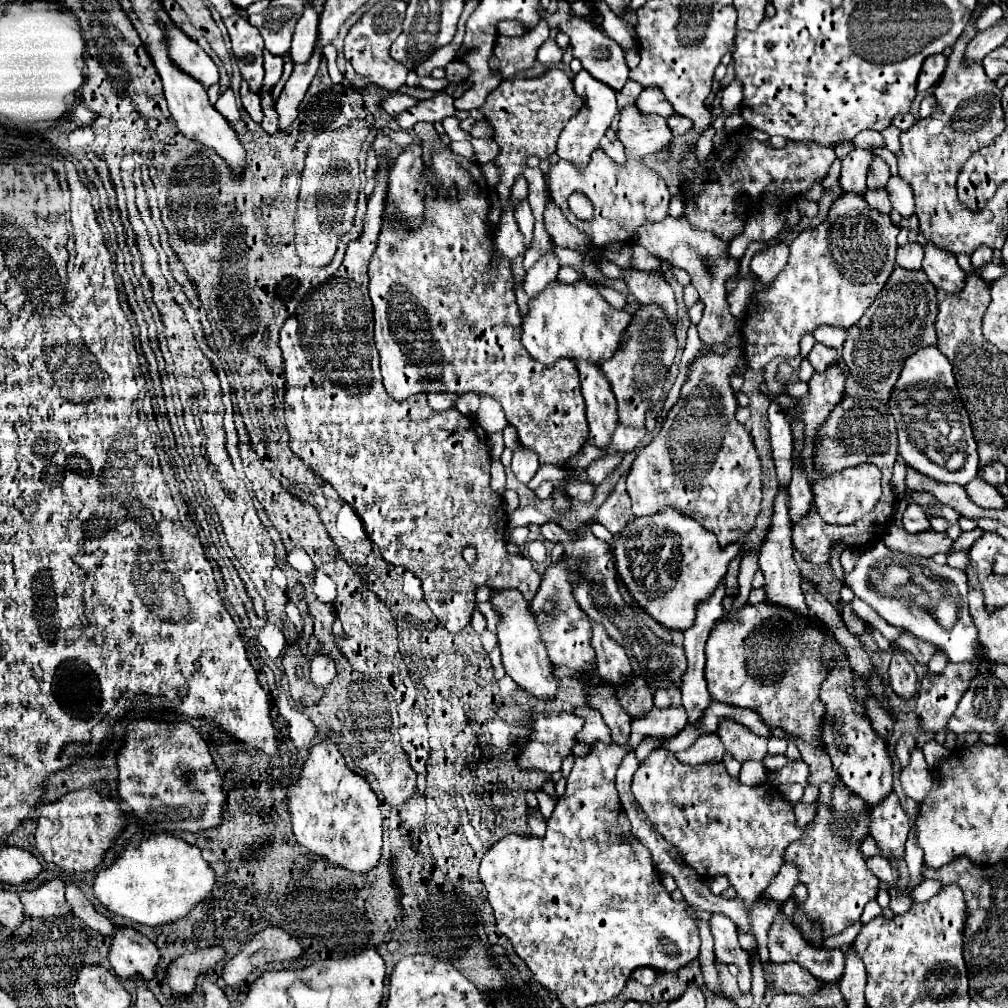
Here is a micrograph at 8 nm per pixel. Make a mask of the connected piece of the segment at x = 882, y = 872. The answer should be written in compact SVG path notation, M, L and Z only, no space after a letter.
M871 856L865 862L867 862L867 868L883 882L895 882L899 876L897 868L889 860L883 860L883 856Z

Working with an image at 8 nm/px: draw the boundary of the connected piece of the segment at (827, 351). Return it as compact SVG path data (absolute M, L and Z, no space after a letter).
M817 342L813 346L813 350L809 352L807 360L813 364L813 368L817 372L825 372L829 366L837 366L839 360L841 360L841 356L839 356L839 352L835 348L827 348L827 346L823 346L823 344Z

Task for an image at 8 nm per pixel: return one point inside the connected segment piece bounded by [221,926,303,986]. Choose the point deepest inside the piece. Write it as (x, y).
(273, 944)

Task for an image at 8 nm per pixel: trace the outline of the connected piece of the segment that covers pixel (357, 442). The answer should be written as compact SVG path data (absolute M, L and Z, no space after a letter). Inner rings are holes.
M299 312L299 316L289 316L281 328L281 338L279 338L279 346L283 350L283 368L285 368L285 422L287 422L287 430L289 430L289 446L291 450L315 472L319 474L323 480L327 480L337 494L341 496L341 500L345 500L363 520L363 526L369 534L369 538L373 540L373 544L381 550L381 556L397 566L403 566L405 570L413 572L423 586L423 596L425 602L429 604L429 608L433 610L433 614L437 616L437 620L449 630L449 632L459 632L461 628L465 628L471 620L471 612L475 606L475 588L479 586L489 586L489 588L519 588L525 596L527 602L531 602L539 590L539 582L541 582L541 574L533 568L533 562L525 556L519 554L509 554L505 548L505 528L507 528L507 516L501 504L501 496L497 496L491 488L489 488L489 466L491 466L491 454L489 454L489 446L487 446L487 434L483 432L483 428L479 428L479 424L473 418L467 418L465 414L461 414L457 408L449 408L443 412L435 412L431 410L429 402L427 402L427 394L415 394L407 400L393 400L383 384L381 384L381 374L379 374L379 356L377 356L377 348L373 344L373 332L371 328L367 328L367 344L359 344L359 340L343 340L347 342L347 358L349 360L359 360L359 362L349 362L349 364L365 364L361 360L367 360L367 382L357 382L357 384L341 384L341 382L333 382L331 380L331 372L337 368L335 364L335 344L327 344L327 340L323 340L323 344L307 344L307 348L311 348L311 356L307 356L307 348L303 348L303 312ZM473 544L477 548L477 560L475 564L467 564L463 560L463 548Z

